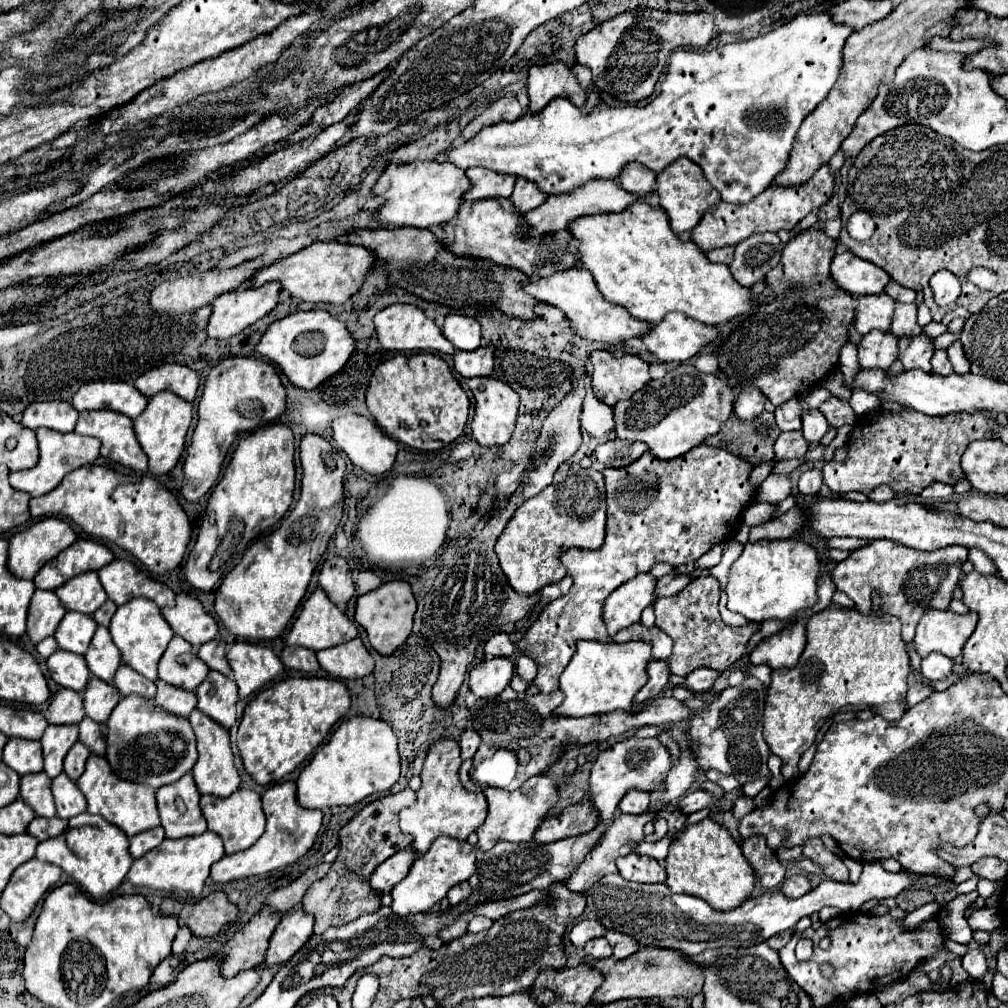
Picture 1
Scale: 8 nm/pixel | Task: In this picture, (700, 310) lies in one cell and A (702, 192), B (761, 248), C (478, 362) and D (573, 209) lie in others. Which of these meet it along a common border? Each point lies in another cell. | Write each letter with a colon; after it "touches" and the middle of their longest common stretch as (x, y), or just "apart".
A: touches (668, 220)
B: touches (736, 279)
C: apart
D: touches (602, 212)

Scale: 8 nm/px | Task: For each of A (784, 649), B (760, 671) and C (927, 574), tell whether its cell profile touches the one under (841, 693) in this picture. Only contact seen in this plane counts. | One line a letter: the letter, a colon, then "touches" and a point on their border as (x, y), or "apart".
A: touches (800, 655)
B: touches (771, 679)
C: touches (900, 622)

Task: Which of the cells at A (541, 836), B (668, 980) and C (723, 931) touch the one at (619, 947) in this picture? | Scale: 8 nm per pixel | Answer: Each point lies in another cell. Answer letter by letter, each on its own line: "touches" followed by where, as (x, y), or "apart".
A: apart
B: touches (631, 954)
C: touches (625, 934)

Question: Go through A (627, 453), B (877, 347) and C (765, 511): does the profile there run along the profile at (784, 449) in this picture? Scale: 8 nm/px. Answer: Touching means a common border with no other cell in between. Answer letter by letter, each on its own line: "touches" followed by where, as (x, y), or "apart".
A: apart
B: apart
C: apart

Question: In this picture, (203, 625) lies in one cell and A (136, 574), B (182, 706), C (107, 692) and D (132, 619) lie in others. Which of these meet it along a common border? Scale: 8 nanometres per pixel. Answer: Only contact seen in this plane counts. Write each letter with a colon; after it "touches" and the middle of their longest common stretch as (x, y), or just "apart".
A: touches (170, 605)
B: apart
C: apart
D: touches (167, 622)

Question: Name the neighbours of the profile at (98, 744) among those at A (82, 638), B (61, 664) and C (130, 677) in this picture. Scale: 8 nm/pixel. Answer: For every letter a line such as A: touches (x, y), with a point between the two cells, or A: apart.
A: apart
B: apart
C: apart

